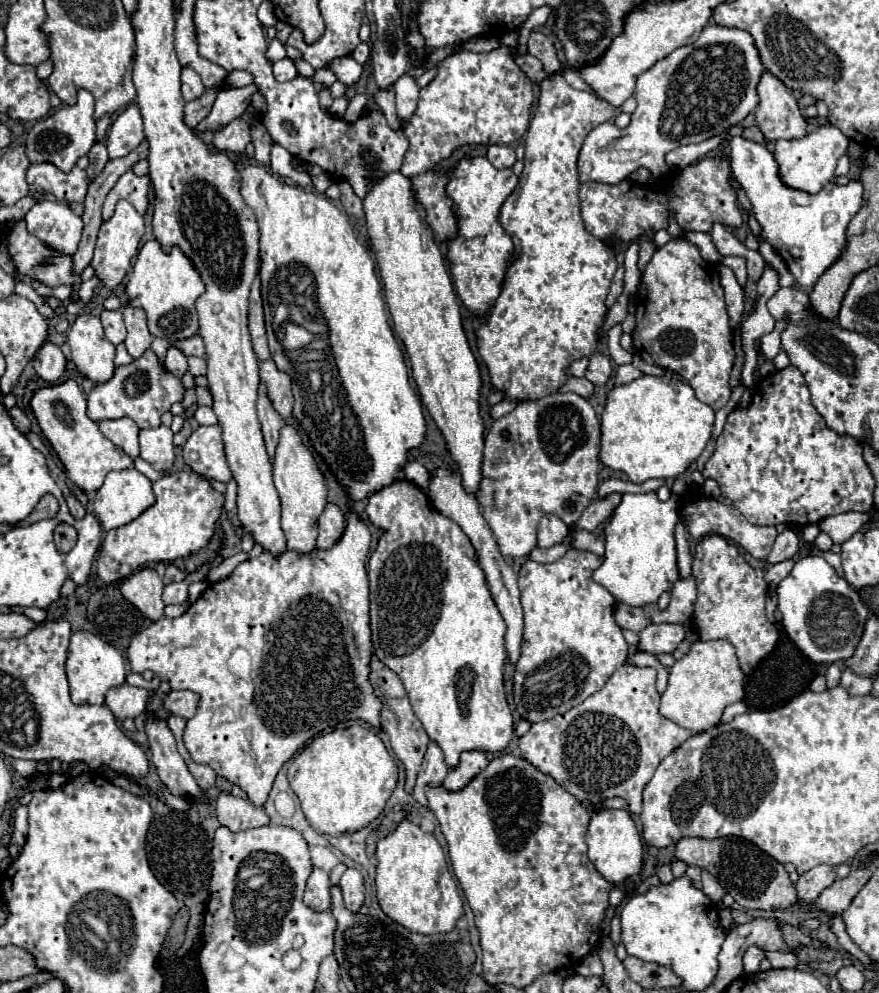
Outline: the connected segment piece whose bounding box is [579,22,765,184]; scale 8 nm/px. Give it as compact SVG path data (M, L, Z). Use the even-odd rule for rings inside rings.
M709 22L693 44L677 48L637 78L635 98L639 106L627 128L621 130L615 124L603 122L587 134L579 154L579 180L619 184L637 168L647 168L659 178L667 176L667 152L683 144L697 144L713 136L723 136L757 108L759 98L755 86L763 70L765 66L749 32Z

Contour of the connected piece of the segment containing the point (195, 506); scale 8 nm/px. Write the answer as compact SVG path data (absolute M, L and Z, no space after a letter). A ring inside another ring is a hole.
M193 470L169 472L153 482L153 494L157 496L155 504L149 506L139 518L105 534L97 558L97 576L105 584L121 582L149 562L173 562L177 558L189 558L211 542L215 522L223 512L225 496L215 492L205 476Z

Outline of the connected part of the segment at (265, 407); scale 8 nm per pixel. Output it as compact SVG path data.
M263 384L259 386L259 400L257 400L257 414L259 414L259 422L263 426L263 436L265 436L265 446L267 446L267 454L269 460L273 462L275 456L275 448L279 442L279 432L285 426L285 420L281 416L277 416L277 412L273 410L273 406L269 404L269 398L265 396L265 388Z

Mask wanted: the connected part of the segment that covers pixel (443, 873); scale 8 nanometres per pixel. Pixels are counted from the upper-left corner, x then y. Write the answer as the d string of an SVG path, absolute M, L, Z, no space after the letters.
M403 820L395 832L377 844L377 900L381 910L401 926L417 934L451 932L463 914L463 902L457 884L449 874L443 848L433 834L423 832L417 824Z

